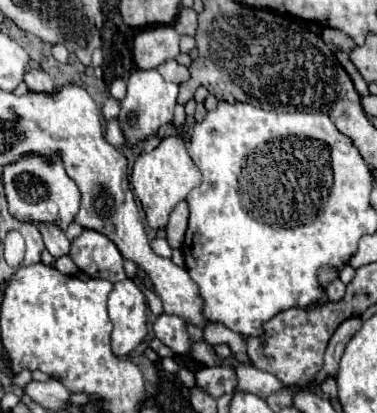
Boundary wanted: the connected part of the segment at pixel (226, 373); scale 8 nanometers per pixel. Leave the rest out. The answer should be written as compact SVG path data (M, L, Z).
M228 365L202 367L196 373L196 385L204 387L212 397L220 397L224 393L232 393L236 389L236 371Z

